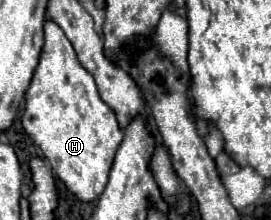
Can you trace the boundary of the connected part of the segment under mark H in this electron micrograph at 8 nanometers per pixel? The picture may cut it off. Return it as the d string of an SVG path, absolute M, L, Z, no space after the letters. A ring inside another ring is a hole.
M46 19L44 23L44 49L40 55L40 63L36 67L36 75L32 77L32 83L26 91L22 125L26 133L32 137L32 141L42 149L42 155L48 161L48 165L54 169L54 173L60 177L60 181L74 197L78 197L82 203L94 203L104 193L112 159L118 145L124 139L124 133L118 127L114 111L100 99L92 75L78 63L72 43L66 39L64 31L52 19Z

